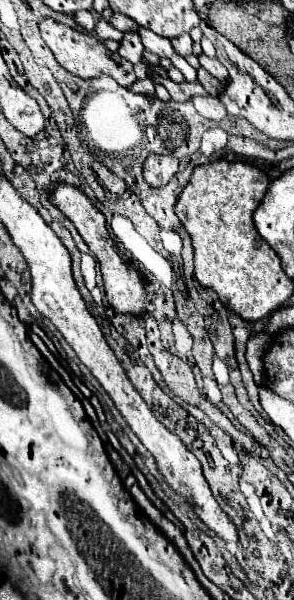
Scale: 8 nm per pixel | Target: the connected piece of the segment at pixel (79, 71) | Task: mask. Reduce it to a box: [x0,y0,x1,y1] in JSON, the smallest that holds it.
[39,18,137,88]

